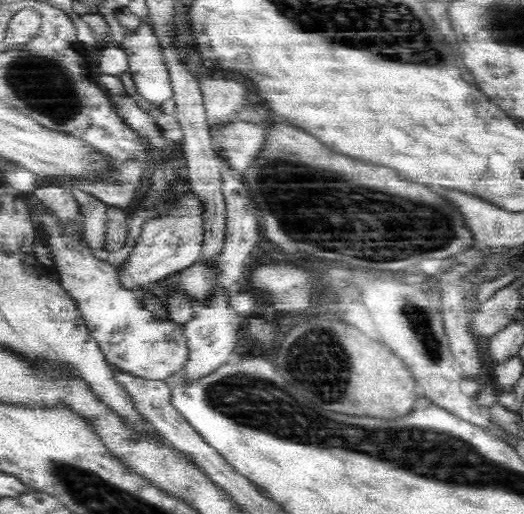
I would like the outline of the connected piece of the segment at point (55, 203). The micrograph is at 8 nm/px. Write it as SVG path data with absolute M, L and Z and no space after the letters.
M62 185L39 186L34 191L35 197L64 221L80 221L78 204L69 188Z

